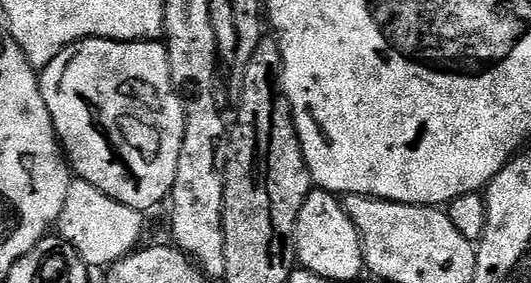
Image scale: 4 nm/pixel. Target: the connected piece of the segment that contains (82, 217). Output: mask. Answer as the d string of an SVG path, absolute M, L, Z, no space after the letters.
M74 178L71 179L68 198L60 217L60 235L72 245L87 266L109 266L123 260L139 247L142 220L143 213L137 212L135 208L116 202L87 180Z

